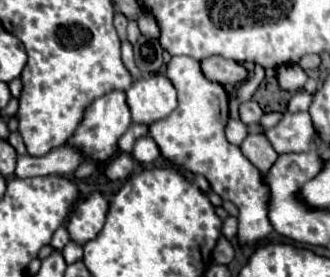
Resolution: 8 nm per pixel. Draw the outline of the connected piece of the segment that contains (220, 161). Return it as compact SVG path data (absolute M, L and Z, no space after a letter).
M172 57L166 69L168 79L174 83L174 87L178 87L178 107L170 113L170 117L150 125L150 137L158 143L166 159L184 165L192 173L202 173L210 181L214 193L238 207L240 243L254 243L256 239L264 239L272 231L272 223L268 219L272 197L270 187L258 167L244 157L240 147L230 145L224 137L224 127L228 121L226 89L220 83L206 79L200 61L196 61L194 57Z

